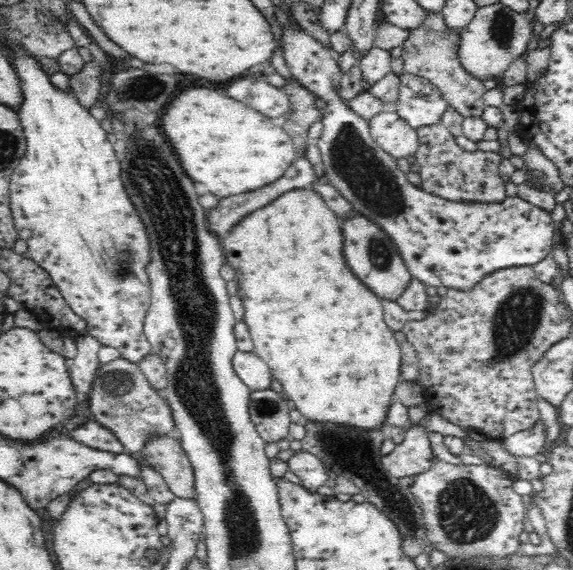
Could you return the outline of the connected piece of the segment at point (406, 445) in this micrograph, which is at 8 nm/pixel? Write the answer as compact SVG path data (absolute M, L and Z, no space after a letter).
M423 421L415 428L406 429L403 440L389 454L381 457L384 470L398 480L427 472L435 459Z

